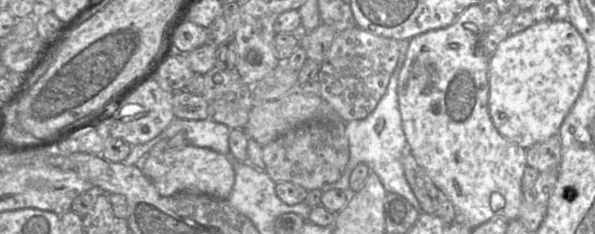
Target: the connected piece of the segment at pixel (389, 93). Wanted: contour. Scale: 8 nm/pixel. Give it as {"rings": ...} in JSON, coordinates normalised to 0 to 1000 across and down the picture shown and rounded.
{"rings":[[[679,167],[679,171],[669,175],[669,184],[671,184],[671,222],[672,222],[669,265],[657,321],[654,359],[650,368],[650,385],[647,402],[642,410],[642,419],[639,423],[632,462],[627,470],[627,479],[624,479],[615,504],[608,513],[592,513],[588,521],[582,521],[580,568],[587,607],[588,667],[587,667],[587,688],[583,697],[583,709],[580,718],[578,744],[568,774],[548,786],[533,812],[539,812],[543,821],[553,816],[556,808],[571,808],[576,816],[588,812],[587,769],[588,769],[592,731],[598,718],[602,701],[613,697],[622,718],[622,735],[624,731],[629,735],[637,756],[650,825],[666,825],[677,838],[691,868],[691,876],[699,893],[699,902],[704,915],[708,915],[713,906],[706,880],[704,859],[697,842],[689,791],[686,786],[679,744],[676,671],[677,671],[677,645],[681,637],[684,603],[682,603],[682,581],[676,543],[676,509],[674,509],[674,483],[672,483],[671,436],[669,436],[669,402],[667,402],[669,338],[671,338],[672,303],[676,299],[681,252],[682,252],[682,231],[684,231],[689,171]]]}

